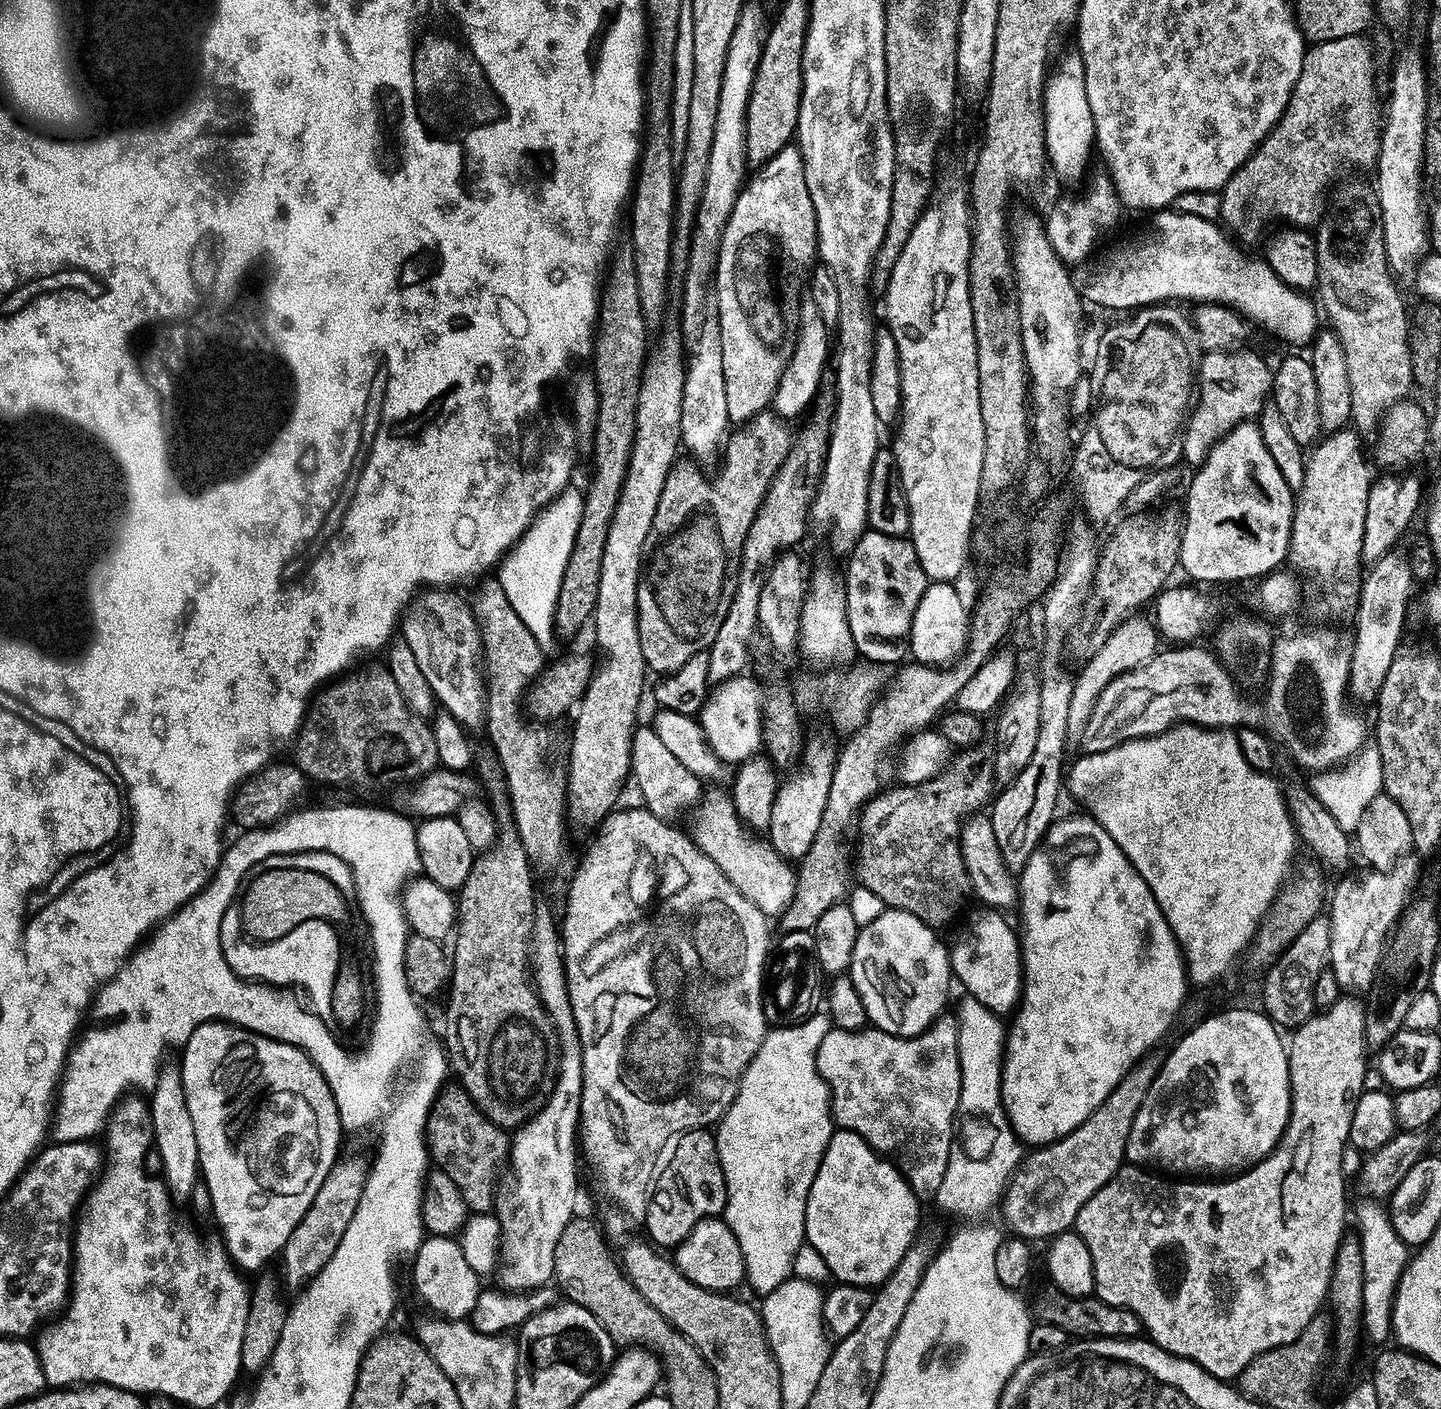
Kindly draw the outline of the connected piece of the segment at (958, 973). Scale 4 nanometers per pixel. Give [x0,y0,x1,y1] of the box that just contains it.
[951,906,1024,1018]

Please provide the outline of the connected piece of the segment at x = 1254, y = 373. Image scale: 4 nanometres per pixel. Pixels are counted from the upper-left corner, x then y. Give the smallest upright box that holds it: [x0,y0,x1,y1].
[1181,350,1275,468]

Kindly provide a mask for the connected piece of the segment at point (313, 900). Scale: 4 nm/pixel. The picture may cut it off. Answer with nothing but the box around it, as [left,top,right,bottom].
[240,870,350,939]

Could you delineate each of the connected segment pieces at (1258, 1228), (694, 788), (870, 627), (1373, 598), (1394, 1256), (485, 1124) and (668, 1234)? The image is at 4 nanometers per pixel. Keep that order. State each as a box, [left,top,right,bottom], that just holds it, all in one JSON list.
[[1074,1108,1350,1381],[632,726,704,821],[844,530,930,666],[1349,550,1412,703],[1358,1200,1410,1344],[427,1087,510,1214],[646,1130,728,1250]]

